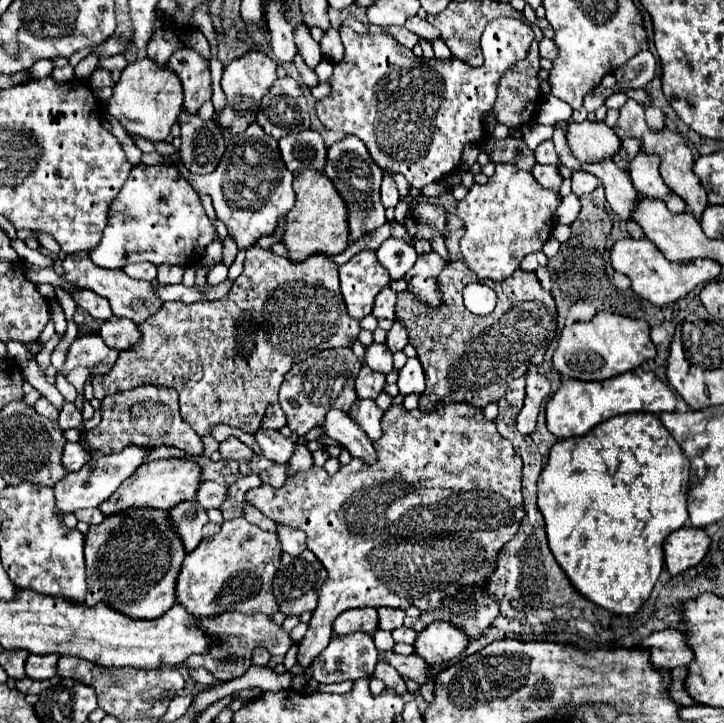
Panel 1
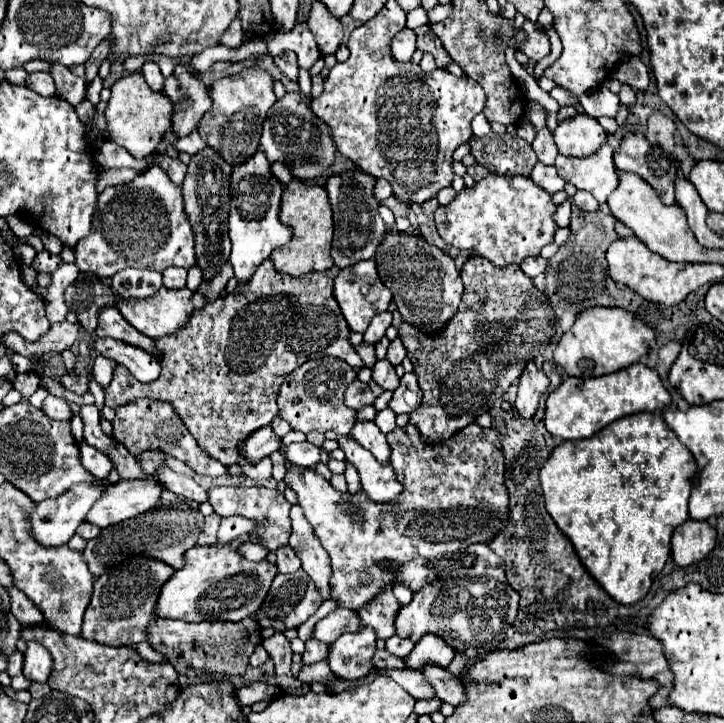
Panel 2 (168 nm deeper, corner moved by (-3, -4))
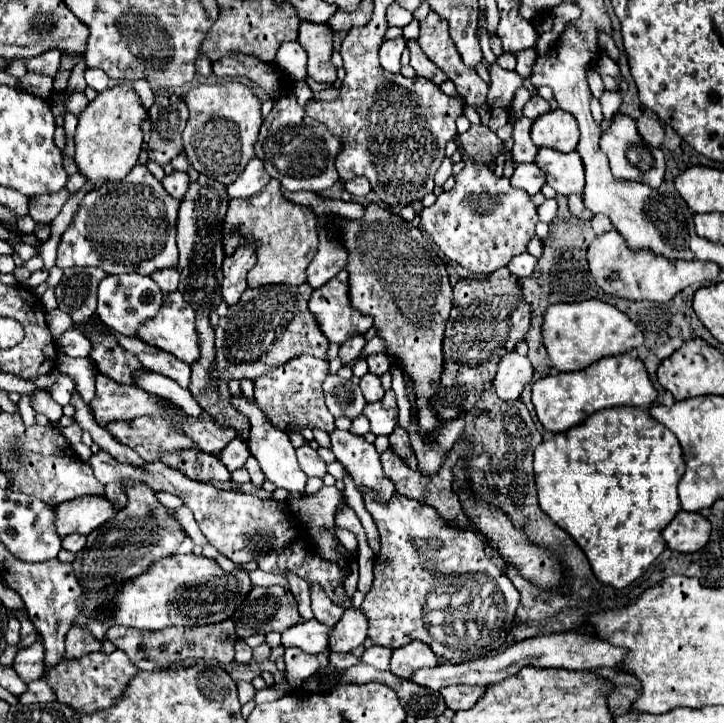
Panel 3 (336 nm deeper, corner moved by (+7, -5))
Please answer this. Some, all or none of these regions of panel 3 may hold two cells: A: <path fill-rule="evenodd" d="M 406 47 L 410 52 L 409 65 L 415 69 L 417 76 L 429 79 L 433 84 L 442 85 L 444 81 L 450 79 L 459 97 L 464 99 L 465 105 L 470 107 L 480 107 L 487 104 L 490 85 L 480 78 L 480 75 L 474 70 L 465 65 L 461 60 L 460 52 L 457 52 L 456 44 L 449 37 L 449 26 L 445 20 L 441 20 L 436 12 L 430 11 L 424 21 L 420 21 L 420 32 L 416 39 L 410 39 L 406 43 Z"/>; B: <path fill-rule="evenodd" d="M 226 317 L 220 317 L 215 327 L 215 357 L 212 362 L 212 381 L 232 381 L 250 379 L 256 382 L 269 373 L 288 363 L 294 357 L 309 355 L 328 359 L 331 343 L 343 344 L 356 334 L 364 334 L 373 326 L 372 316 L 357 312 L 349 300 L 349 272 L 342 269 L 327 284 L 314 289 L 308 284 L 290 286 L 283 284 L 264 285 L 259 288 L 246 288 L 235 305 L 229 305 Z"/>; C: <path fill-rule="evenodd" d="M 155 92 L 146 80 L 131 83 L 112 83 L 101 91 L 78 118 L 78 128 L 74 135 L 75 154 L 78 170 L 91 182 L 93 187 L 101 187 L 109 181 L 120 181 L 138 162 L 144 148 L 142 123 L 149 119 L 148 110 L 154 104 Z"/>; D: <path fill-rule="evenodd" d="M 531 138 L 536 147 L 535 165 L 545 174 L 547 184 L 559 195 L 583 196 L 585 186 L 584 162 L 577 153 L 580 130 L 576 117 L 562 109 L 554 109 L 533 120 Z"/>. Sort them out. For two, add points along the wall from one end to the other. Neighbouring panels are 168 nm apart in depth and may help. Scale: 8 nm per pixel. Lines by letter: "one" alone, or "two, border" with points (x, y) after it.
A: two, border (416, 39), (421, 50), (447, 77)
B: two, border (314, 289), (308, 298), (307, 306), (315, 316), (320, 331), (330, 344)
C: two, border (130, 83), (129, 85), (146, 110)
D: two, border (539, 148), (547, 146), (561, 152), (574, 150)

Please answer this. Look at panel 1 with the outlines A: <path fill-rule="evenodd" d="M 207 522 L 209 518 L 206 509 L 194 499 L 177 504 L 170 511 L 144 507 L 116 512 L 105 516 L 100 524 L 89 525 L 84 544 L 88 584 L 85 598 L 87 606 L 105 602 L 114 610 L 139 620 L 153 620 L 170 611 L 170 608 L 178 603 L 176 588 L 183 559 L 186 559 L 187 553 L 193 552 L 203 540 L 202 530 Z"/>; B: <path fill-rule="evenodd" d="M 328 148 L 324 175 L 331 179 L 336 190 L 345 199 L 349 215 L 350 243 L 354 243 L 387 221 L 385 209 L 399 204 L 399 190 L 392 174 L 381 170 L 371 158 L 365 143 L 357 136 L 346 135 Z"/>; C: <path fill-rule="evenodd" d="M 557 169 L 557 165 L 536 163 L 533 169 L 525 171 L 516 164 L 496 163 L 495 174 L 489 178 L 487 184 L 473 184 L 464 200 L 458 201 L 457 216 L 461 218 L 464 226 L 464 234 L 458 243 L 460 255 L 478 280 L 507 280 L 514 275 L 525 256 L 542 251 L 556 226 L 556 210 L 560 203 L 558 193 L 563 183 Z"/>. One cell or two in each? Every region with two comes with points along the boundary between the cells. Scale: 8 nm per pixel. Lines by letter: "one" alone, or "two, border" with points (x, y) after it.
A: two, border (170, 511), (169, 516), (174, 528), (181, 537), (184, 548), (188, 552)
B: two, border (384, 171), (379, 187), (379, 198), (385, 208)
C: two, border (530, 170), (534, 179), (541, 186), (557, 193)

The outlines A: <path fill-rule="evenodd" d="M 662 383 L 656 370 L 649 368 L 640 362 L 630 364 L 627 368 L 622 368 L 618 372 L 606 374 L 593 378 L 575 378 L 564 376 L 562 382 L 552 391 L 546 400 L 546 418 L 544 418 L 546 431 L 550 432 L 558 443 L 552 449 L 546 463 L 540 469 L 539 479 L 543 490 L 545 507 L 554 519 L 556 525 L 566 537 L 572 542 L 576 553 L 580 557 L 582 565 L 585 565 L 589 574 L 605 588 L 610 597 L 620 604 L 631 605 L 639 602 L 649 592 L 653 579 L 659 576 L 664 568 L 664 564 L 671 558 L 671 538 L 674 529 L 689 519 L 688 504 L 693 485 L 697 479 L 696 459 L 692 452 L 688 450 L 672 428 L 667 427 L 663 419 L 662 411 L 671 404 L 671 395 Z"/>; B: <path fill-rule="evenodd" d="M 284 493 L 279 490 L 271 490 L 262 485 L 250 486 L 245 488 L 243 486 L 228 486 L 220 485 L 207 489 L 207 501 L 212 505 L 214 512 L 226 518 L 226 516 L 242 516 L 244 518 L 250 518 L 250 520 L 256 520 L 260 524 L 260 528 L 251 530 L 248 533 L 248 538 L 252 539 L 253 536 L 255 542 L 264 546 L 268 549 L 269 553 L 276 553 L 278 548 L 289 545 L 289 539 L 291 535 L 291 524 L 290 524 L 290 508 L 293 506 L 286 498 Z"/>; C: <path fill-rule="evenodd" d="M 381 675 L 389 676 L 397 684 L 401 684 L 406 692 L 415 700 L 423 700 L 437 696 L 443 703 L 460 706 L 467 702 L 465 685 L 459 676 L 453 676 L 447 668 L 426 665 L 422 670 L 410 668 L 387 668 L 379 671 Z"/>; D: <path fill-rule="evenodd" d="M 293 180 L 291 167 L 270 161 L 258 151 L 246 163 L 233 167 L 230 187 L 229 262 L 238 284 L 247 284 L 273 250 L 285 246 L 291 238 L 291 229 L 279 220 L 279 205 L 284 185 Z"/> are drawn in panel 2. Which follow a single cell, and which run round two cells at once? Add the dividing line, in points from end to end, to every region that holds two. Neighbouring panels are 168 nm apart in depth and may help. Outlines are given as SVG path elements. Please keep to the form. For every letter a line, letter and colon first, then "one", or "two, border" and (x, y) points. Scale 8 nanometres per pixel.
A: two, border (661, 413), (649, 410), (629, 413), (611, 421), (589, 437), (558, 442)
B: one
C: two, border (422, 670), (424, 678), (433, 687), (435, 695)
D: two, border (271, 164), (269, 166), (269, 173), (283, 185)

